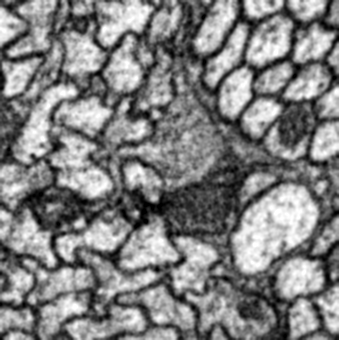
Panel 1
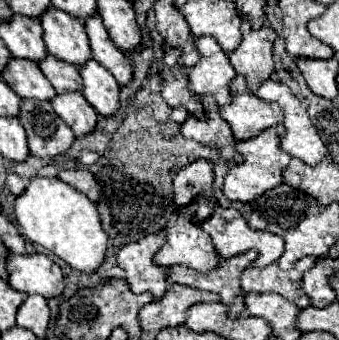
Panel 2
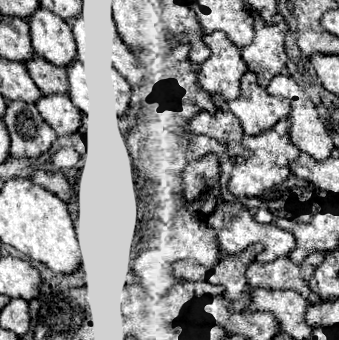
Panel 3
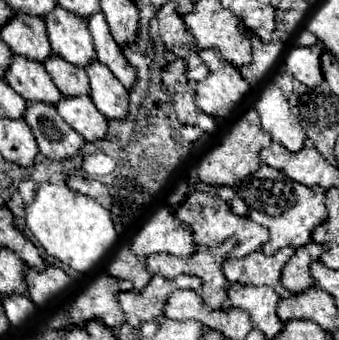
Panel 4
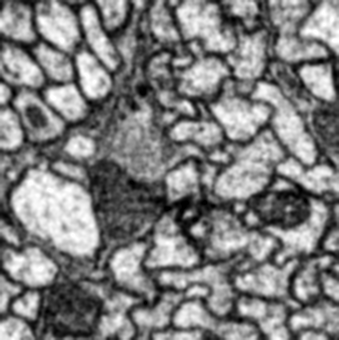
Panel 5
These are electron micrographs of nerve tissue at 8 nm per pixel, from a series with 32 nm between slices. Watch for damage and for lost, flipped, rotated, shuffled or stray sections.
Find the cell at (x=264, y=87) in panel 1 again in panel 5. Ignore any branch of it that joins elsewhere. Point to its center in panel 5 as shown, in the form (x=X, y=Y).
(x=59, y=69)

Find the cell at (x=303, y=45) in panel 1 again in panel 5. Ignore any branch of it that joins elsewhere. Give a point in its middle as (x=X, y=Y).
(x=14, y=22)

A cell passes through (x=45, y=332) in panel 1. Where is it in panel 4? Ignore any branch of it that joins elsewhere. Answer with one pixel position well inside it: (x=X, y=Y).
(x=263, y=302)

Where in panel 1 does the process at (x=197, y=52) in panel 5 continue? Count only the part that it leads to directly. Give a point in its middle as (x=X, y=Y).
(x=123, y=76)

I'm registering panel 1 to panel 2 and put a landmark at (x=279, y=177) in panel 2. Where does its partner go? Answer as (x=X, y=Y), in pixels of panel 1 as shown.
(x=59, y=177)

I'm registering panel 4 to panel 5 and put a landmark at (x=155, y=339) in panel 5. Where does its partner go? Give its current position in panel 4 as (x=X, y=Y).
(x=143, y=328)

